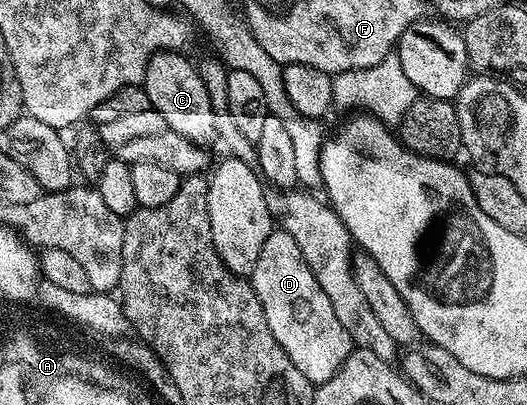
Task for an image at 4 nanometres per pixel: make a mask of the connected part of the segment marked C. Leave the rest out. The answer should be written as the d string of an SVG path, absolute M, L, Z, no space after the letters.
M157 52L147 64L145 78L141 87L149 94L151 107L161 114L164 125L170 131L189 138L200 146L211 146L218 141L218 118L210 102L209 91L201 80L201 74L194 63L192 65L178 52Z

